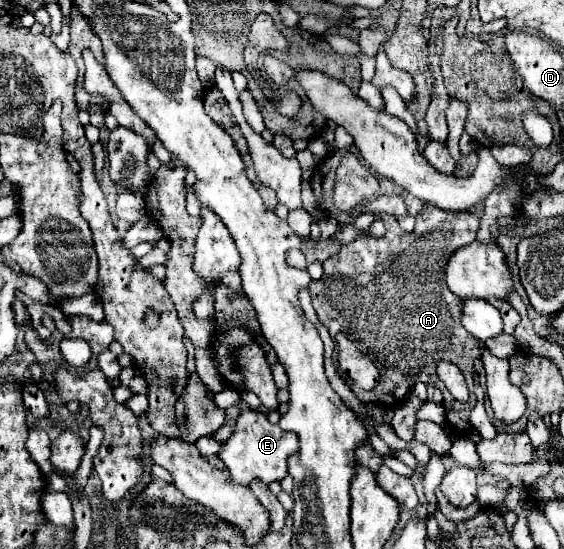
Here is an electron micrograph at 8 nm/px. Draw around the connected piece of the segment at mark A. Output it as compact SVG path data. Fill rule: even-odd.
M426 204L426 206L420 210L420 214L416 216L416 228L414 228L412 234L402 232L402 228L398 226L398 222L396 222L390 214L376 212L376 220L382 220L384 226L386 226L386 232L384 232L380 238L372 238L372 236L368 234L368 230L362 230L360 238L356 238L356 240L352 240L350 244L342 246L336 256L332 256L332 258L328 258L328 260L324 262L324 276L322 276L320 280L316 280L316 282L310 282L312 306L314 306L316 314L318 314L318 320L320 320L322 324L326 324L326 328L330 330L330 336L336 336L338 332L344 332L344 334L356 344L356 348L358 348L360 352L364 352L364 354L376 364L376 368L378 368L378 372L380 372L380 380L378 380L376 388L372 388L370 392L366 392L366 390L362 390L362 388L358 388L358 386L352 386L352 382L348 382L350 388L352 388L352 392L354 392L362 402L380 402L380 404L386 404L386 406L396 406L396 402L402 402L402 400L410 394L412 384L416 384L416 382L436 384L436 386L442 390L442 394L444 394L444 408L446 408L446 414L448 414L448 426L452 428L454 434L464 434L464 432L468 432L468 428L470 428L470 426L468 426L468 412L470 412L470 410L474 408L474 404L476 404L474 394L472 394L470 402L466 402L466 404L456 402L456 400L450 396L448 388L438 380L438 376L436 376L436 364L438 364L440 360L448 360L448 362L456 364L456 366L464 372L464 376L466 376L470 388L474 386L474 384L472 384L472 372L474 372L474 360L480 358L480 346L478 346L478 340L472 338L468 332L464 332L464 326L460 324L460 298L448 290L446 280L444 280L444 278L446 278L446 272L444 272L444 270L446 270L448 254L452 254L456 248L460 248L460 246L464 246L464 244L472 244L472 242L474 242L474 236L476 236L478 228L480 228L478 214L474 214L474 212L444 212L442 208L434 208L432 204ZM370 300L382 300L382 320L380 320L380 316L378 316L378 304L370 304Z

